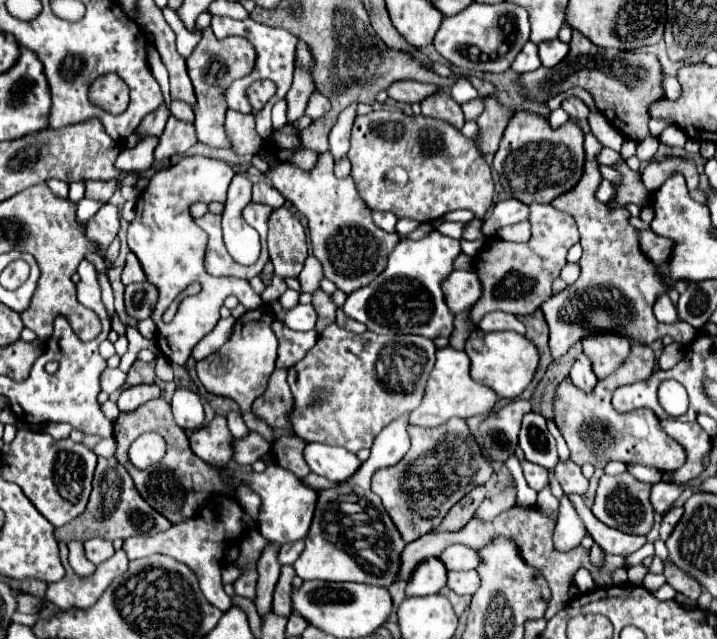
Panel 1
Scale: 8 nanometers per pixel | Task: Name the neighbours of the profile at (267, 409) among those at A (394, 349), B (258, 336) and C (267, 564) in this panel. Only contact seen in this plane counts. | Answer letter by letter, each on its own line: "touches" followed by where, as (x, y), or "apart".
A: touches (292, 398)
B: touches (257, 398)
C: apart

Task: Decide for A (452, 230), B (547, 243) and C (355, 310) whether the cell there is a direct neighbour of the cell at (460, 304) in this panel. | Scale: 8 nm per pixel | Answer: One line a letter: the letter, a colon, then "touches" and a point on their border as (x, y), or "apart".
A: apart
B: touches (481, 287)
C: touches (444, 294)

